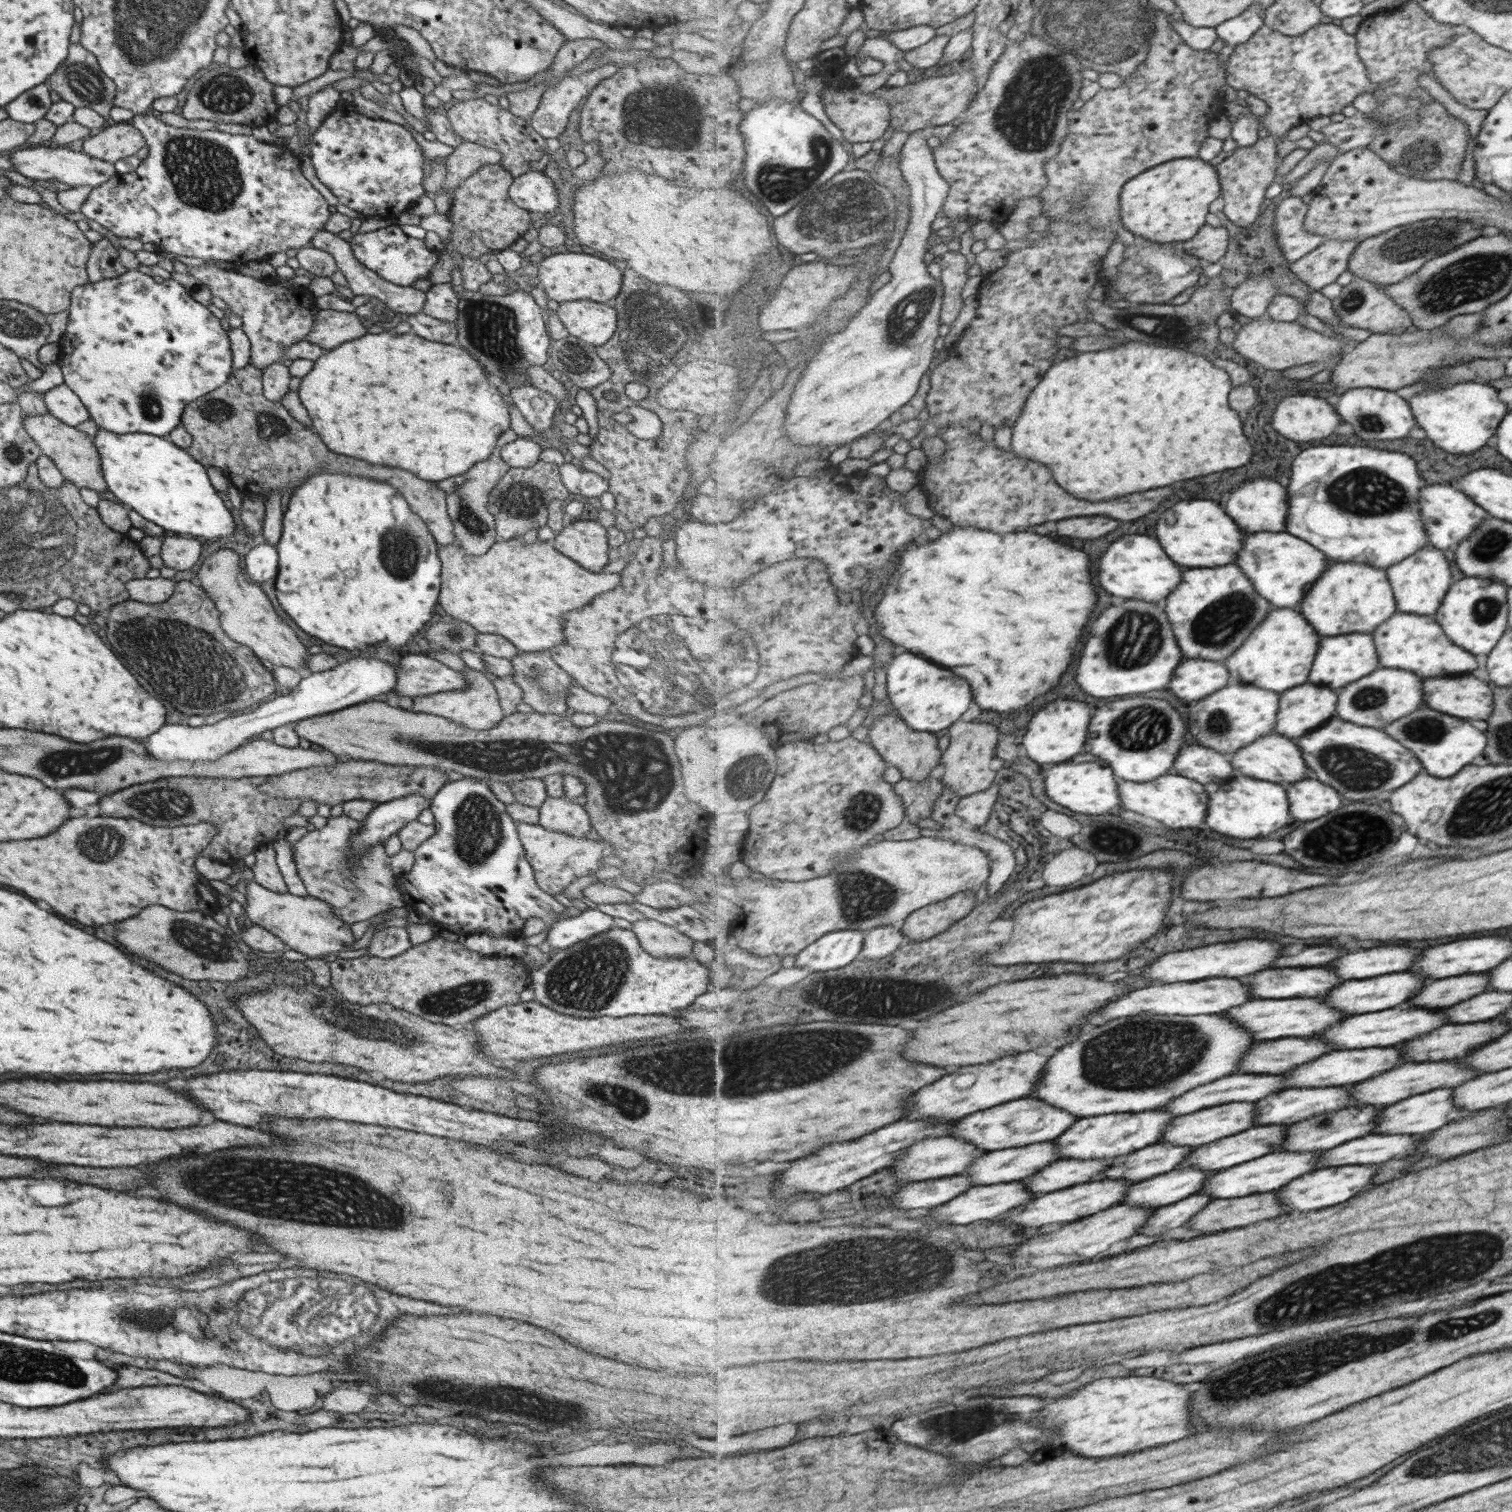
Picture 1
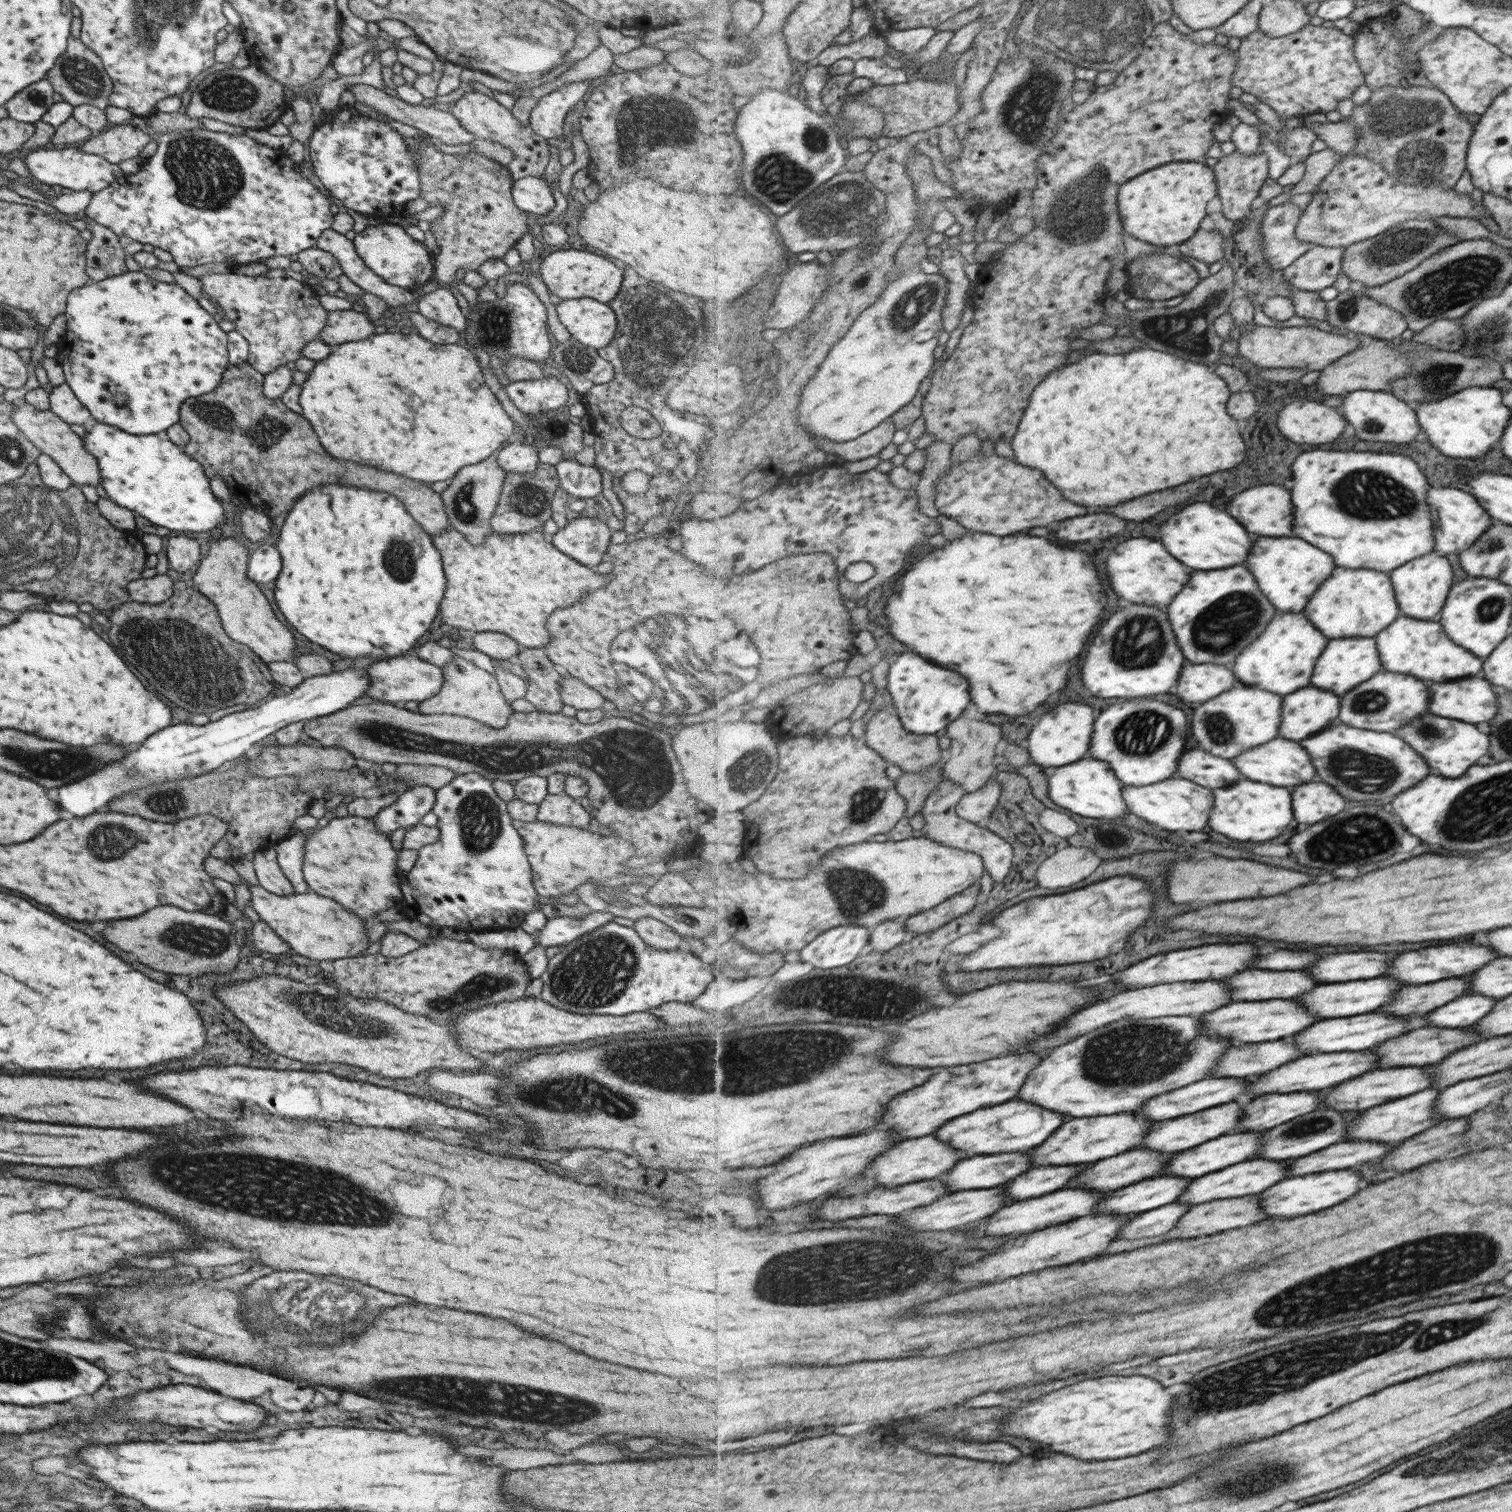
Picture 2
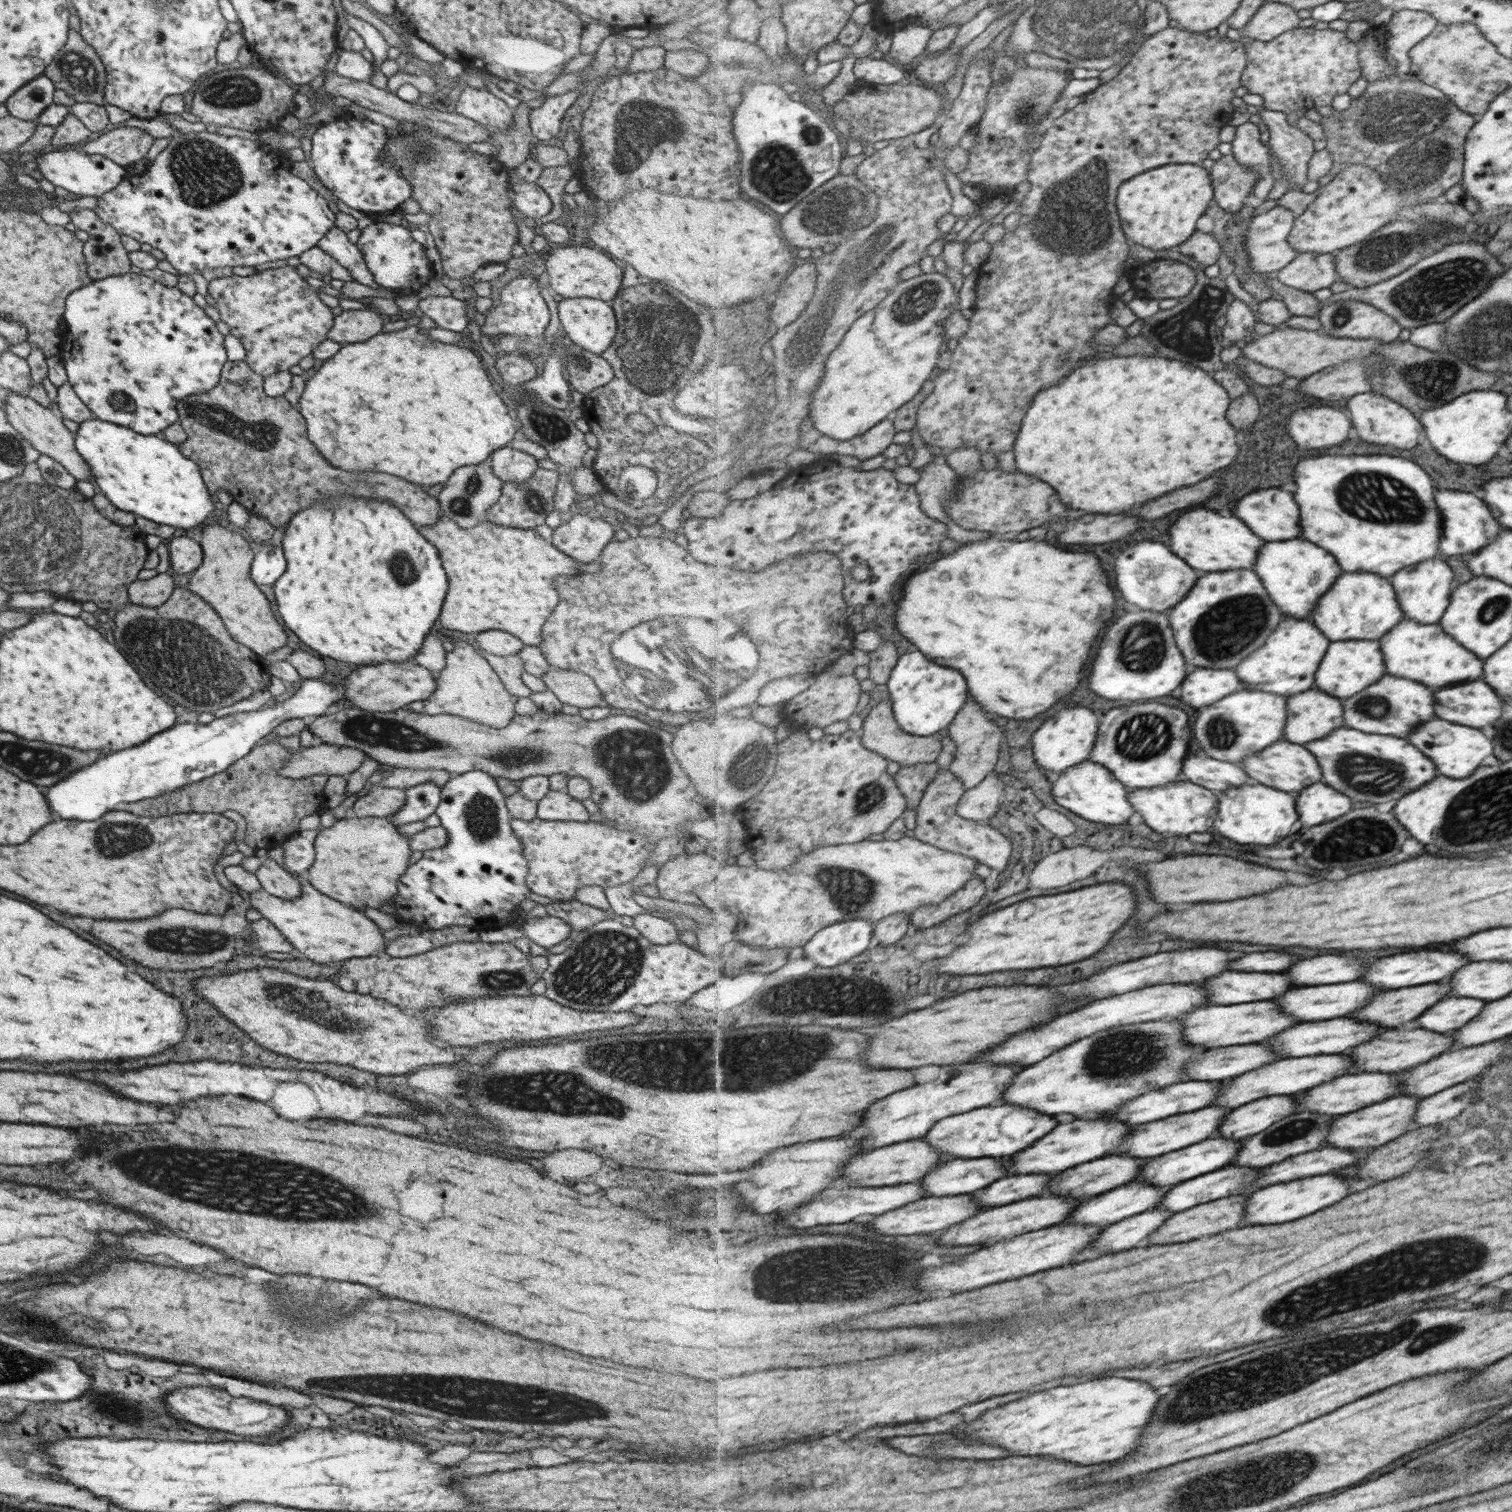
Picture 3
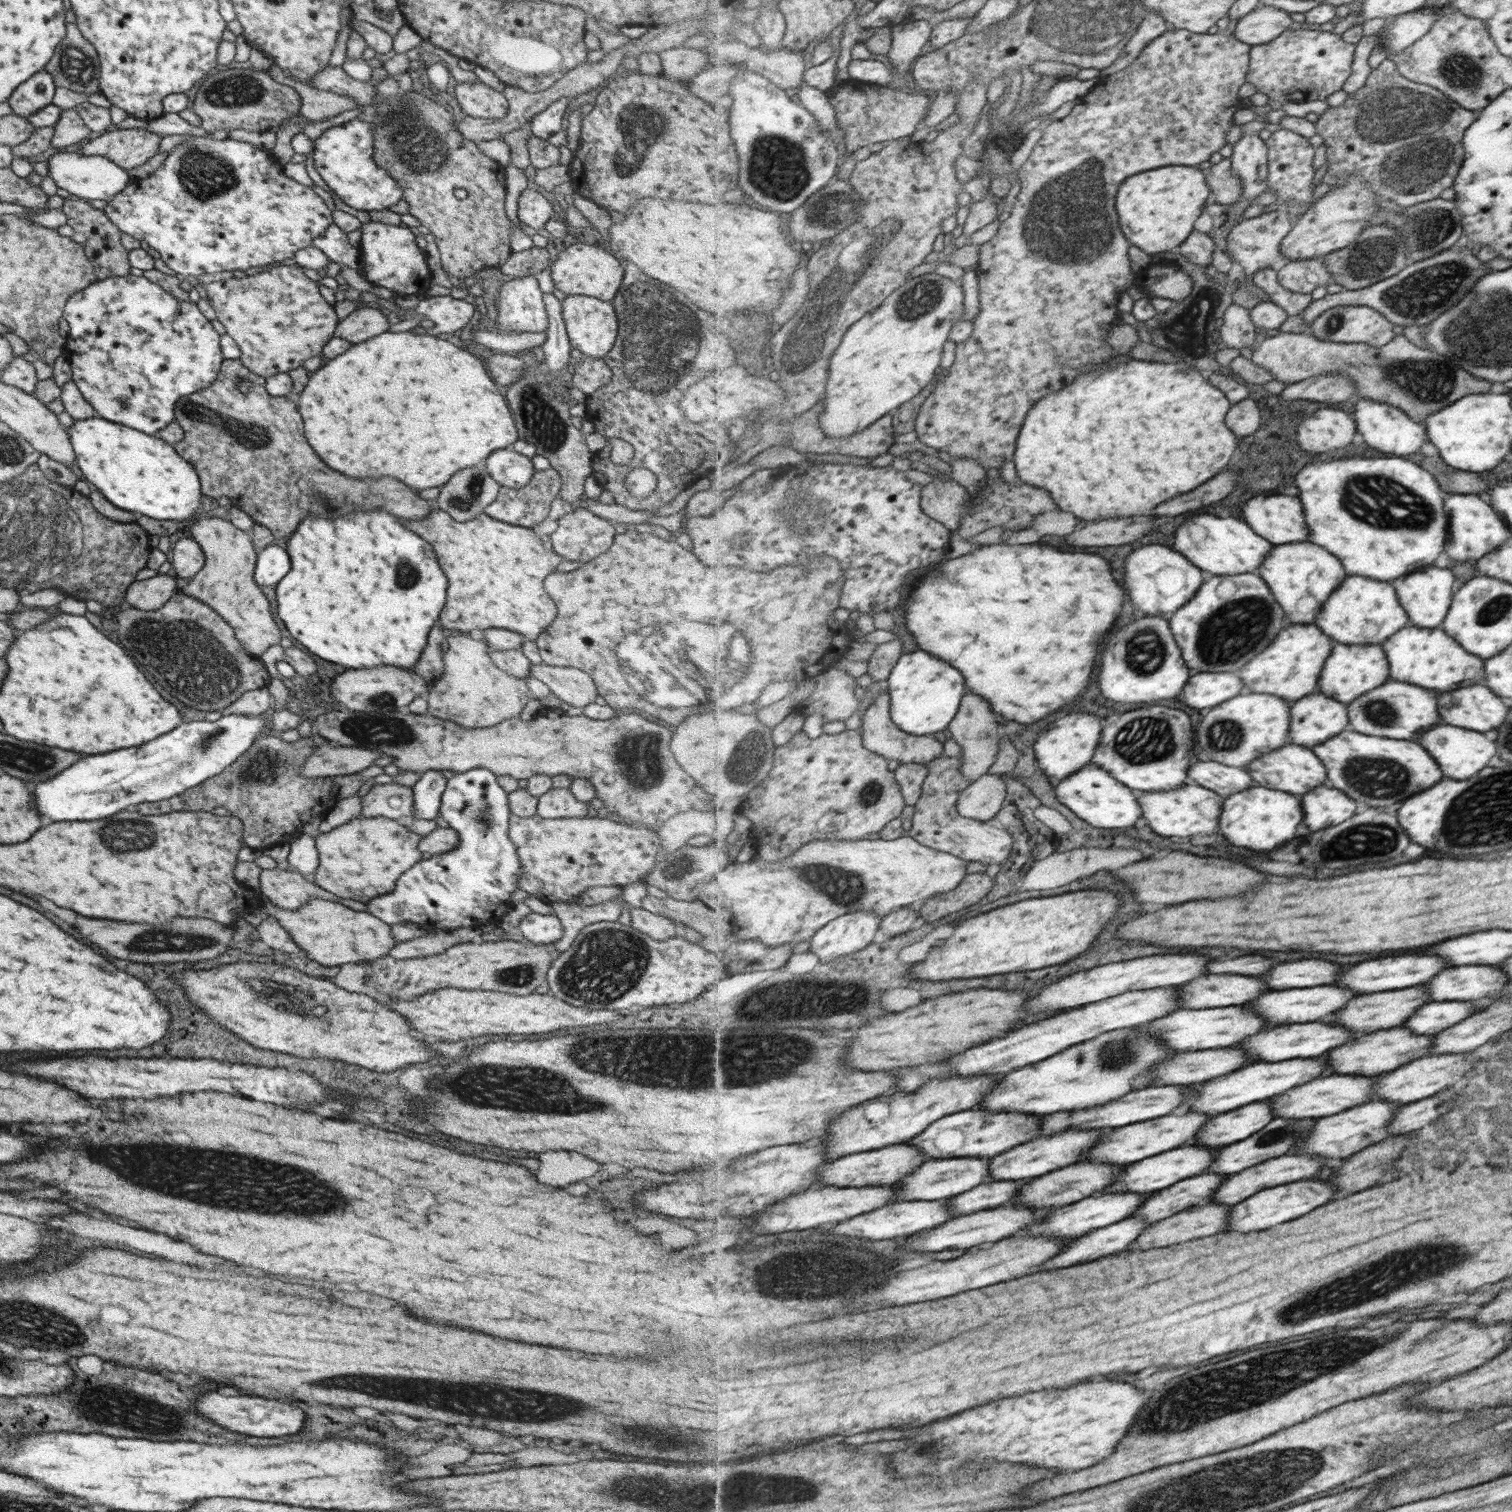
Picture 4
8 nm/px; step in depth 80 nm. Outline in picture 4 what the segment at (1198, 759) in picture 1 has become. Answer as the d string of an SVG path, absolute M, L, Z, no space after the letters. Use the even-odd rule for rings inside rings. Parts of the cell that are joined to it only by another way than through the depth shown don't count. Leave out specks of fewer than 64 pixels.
M1197 762L1193 764L1193 774L1189 774L1201 786L1219 792L1221 796L1231 796L1241 790L1253 788L1252 774L1246 768L1223 766L1219 762Z

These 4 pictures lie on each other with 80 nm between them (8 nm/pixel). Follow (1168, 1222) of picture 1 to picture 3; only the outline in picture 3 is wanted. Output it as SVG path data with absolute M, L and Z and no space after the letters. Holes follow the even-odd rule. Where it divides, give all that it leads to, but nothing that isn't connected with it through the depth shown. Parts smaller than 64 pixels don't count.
M1155 1208L1145 1211L1141 1214L1130 1216L1127 1220L1110 1224L1104 1228L1099 1238L1094 1240L1089 1248L1085 1248L1083 1252L1077 1254L1075 1262L1083 1262L1083 1260L1091 1260L1097 1254L1107 1254L1107 1252L1123 1252L1129 1248L1139 1246L1139 1242L1143 1238L1148 1238L1150 1234L1160 1229L1163 1223L1170 1219L1175 1212Z

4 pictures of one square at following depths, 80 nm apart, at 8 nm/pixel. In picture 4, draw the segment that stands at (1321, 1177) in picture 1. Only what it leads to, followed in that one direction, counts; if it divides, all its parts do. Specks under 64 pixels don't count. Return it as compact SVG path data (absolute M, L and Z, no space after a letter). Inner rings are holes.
M1312 1178L1261 1189L1230 1210L1228 1228L1229 1230L1235 1230L1235 1232L1267 1230L1267 1228L1273 1228L1277 1224L1283 1224L1283 1222L1295 1220L1299 1216L1305 1216L1307 1212L1313 1212L1315 1208L1327 1204L1329 1200L1335 1200L1335 1193L1336 1188L1328 1180Z

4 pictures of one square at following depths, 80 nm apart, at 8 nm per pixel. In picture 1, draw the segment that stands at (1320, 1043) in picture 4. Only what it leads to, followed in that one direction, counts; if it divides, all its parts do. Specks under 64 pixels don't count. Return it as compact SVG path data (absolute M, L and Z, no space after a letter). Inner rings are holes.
M1389 1008L1381 1012L1371 1012L1363 1016L1351 1016L1341 1026L1335 1026L1333 1030L1325 1030L1321 1038L1329 1042L1335 1048L1369 1048L1369 1046L1393 1046L1402 1043L1403 1040L1416 1038L1418 1034L1425 1034L1430 1030L1443 1026L1444 1012L1431 1012L1431 1010L1417 1010L1417 1008Z

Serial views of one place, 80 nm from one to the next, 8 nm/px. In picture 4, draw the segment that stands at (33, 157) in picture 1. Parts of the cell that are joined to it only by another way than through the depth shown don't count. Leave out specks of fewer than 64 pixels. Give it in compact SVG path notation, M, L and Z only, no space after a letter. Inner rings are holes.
M75 150L55 154L45 163L49 168L47 175L53 179L56 187L63 188L72 198L80 200L105 201L123 190L130 181L130 176L125 173L125 170L119 168L111 160L101 156L84 156Z

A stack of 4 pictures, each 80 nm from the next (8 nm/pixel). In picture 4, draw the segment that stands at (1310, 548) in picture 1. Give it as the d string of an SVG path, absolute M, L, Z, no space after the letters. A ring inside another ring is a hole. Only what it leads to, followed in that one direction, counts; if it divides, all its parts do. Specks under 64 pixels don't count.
M1299 542L1293 546L1277 546L1269 556L1269 562L1261 566L1261 576L1269 582L1277 602L1285 606L1285 612L1295 624L1311 624L1323 610L1331 594L1343 584L1345 567L1341 560L1313 542Z

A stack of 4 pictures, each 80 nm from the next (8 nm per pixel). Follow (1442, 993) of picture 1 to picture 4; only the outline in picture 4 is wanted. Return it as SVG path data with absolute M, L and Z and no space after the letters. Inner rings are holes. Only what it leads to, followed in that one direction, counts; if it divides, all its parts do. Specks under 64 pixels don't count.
M1405 988L1405 990L1393 990L1385 994L1367 994L1367 996L1357 996L1347 1004L1347 1008L1341 1008L1337 1014L1333 1014L1333 1020L1329 1024L1339 1024L1345 1026L1353 1032L1377 1032L1385 1028L1399 1026L1407 1017L1411 1017L1414 1010L1423 1004L1429 1004L1429 998L1425 998L1421 988Z

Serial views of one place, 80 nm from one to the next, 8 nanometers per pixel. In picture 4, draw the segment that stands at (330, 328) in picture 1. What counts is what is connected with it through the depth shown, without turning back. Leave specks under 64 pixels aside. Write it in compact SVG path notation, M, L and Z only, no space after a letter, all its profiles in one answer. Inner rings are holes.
M352 306L347 317L338 321L332 336L354 345L387 331L389 325L387 318L379 310Z

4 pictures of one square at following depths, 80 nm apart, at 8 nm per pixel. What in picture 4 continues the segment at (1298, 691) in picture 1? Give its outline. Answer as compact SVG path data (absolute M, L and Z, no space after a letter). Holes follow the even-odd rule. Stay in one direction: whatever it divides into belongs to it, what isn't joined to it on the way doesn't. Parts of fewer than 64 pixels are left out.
M1311 694L1293 704L1293 742L1317 746L1341 734L1349 724L1349 708L1323 694Z

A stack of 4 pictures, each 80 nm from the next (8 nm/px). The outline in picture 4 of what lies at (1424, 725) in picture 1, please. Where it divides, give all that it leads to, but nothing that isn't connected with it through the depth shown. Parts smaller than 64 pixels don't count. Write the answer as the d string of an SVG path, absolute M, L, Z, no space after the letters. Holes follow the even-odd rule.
M1437 726L1433 734L1425 734L1425 738L1421 738L1421 742L1417 744L1425 746L1425 750L1429 750L1429 754L1433 754L1437 762L1441 762L1441 770L1445 770L1445 778L1457 778L1457 780L1467 780L1475 776L1481 768L1487 766L1487 760L1495 756L1496 749L1495 744L1489 742L1483 734L1457 726Z

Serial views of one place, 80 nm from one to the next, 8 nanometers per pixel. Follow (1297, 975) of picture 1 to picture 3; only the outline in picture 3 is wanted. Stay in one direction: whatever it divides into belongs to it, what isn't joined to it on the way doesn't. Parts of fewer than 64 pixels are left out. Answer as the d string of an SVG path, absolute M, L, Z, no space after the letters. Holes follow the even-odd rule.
M1225 972L1203 982L1203 986L1209 990L1211 1005L1269 1000L1293 990L1287 976L1265 972Z

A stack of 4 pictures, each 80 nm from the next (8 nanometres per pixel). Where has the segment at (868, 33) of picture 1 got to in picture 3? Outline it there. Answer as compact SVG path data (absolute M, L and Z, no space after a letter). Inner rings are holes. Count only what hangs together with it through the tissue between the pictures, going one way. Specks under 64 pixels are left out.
M912 23L904 26L902 30L892 34L887 59L899 66L910 63L913 58L925 54L933 32L928 25L924 24Z

